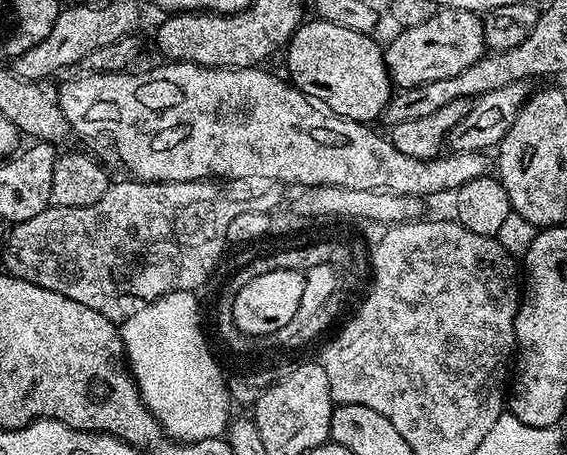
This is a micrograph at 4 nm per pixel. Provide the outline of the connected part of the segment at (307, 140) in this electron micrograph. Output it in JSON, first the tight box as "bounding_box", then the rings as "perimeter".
{"bounding_box":[56,61,424,199],"perimeter":[[[175,61],[173,63],[162,63],[159,69],[150,69],[147,73],[134,73],[135,71],[123,71],[120,73],[91,73],[89,71],[83,72],[83,77],[78,77],[75,81],[66,81],[62,85],[62,90],[56,93],[56,100],[60,108],[64,111],[66,116],[66,124],[71,130],[74,129],[78,133],[83,133],[86,137],[111,137],[114,140],[114,145],[118,148],[118,157],[126,164],[127,174],[133,175],[139,181],[201,181],[203,179],[229,179],[232,177],[247,177],[248,175],[264,175],[264,179],[276,179],[282,182],[283,186],[290,187],[290,185],[298,185],[297,187],[309,187],[311,185],[331,185],[332,187],[347,187],[352,190],[388,190],[391,193],[400,193],[406,196],[416,196],[422,199],[422,165],[424,160],[414,159],[411,156],[403,155],[400,151],[397,151],[396,147],[391,144],[389,138],[386,138],[374,133],[371,126],[364,124],[363,122],[349,121],[346,117],[337,117],[332,112],[327,112],[325,108],[319,107],[311,98],[306,94],[300,92],[289,80],[283,79],[281,81],[278,77],[273,77],[270,73],[265,73],[265,68],[251,67],[248,69],[231,69],[229,67],[223,67],[220,69],[203,69],[201,65],[193,65],[190,61]]]}

